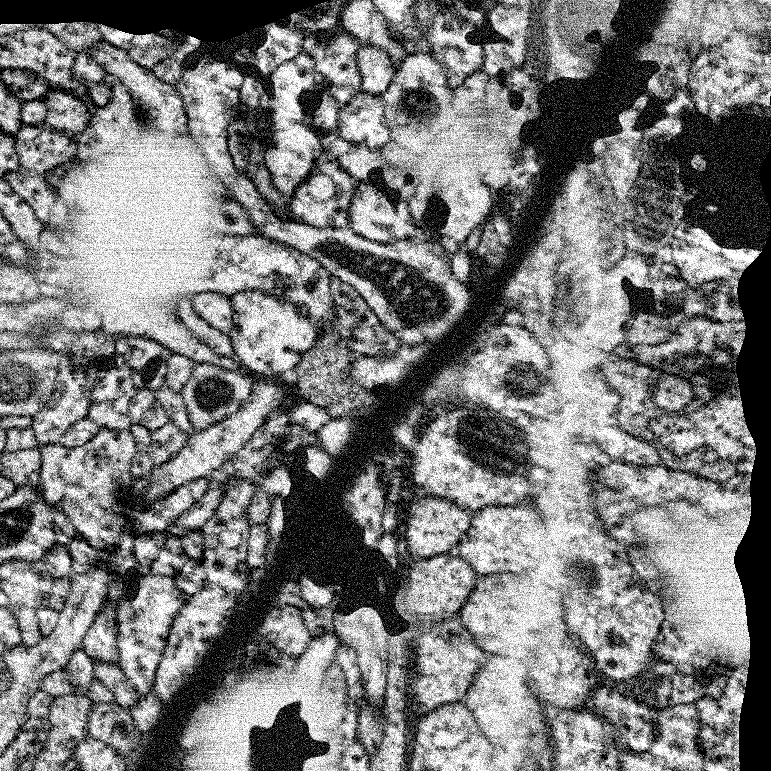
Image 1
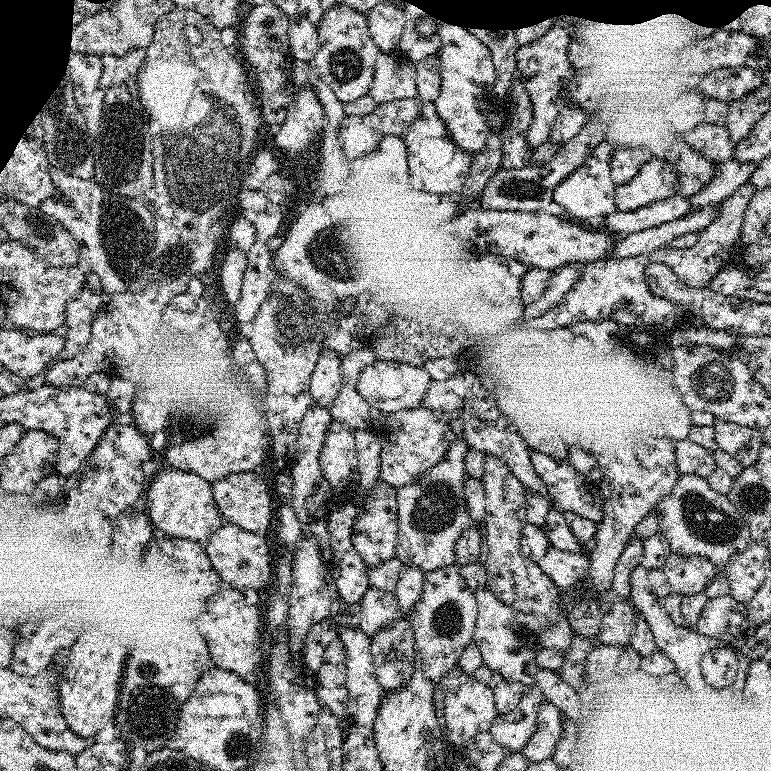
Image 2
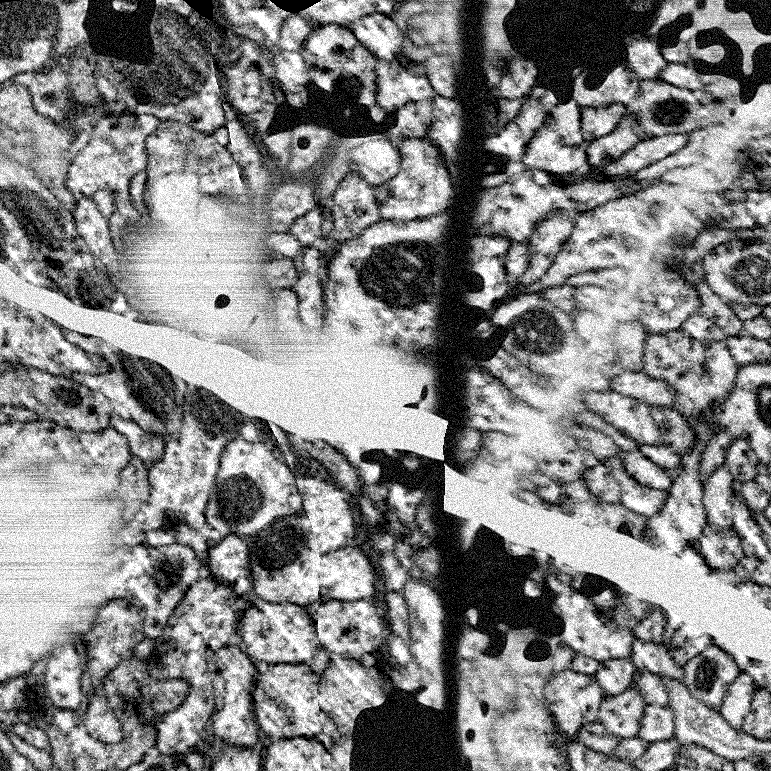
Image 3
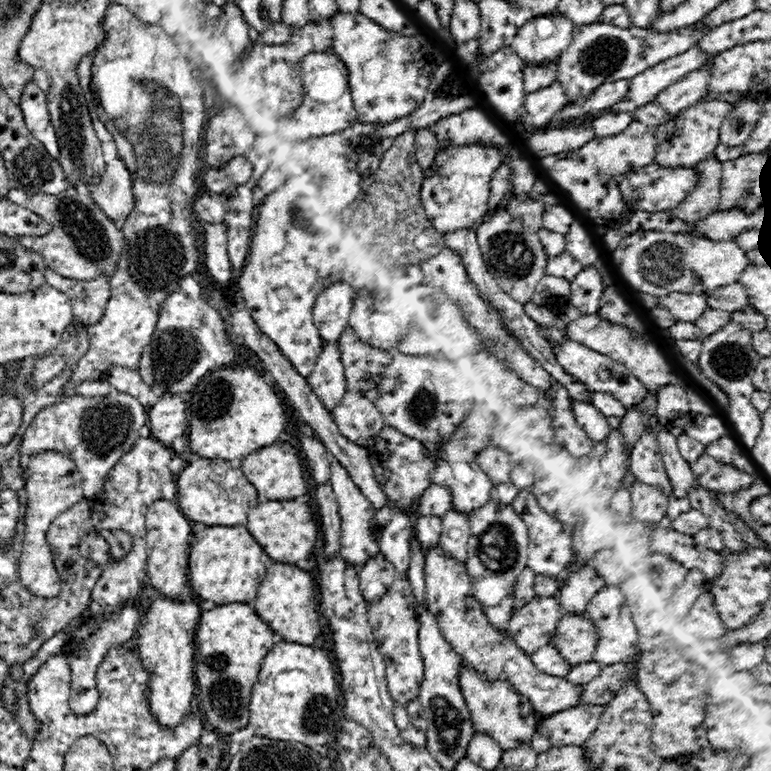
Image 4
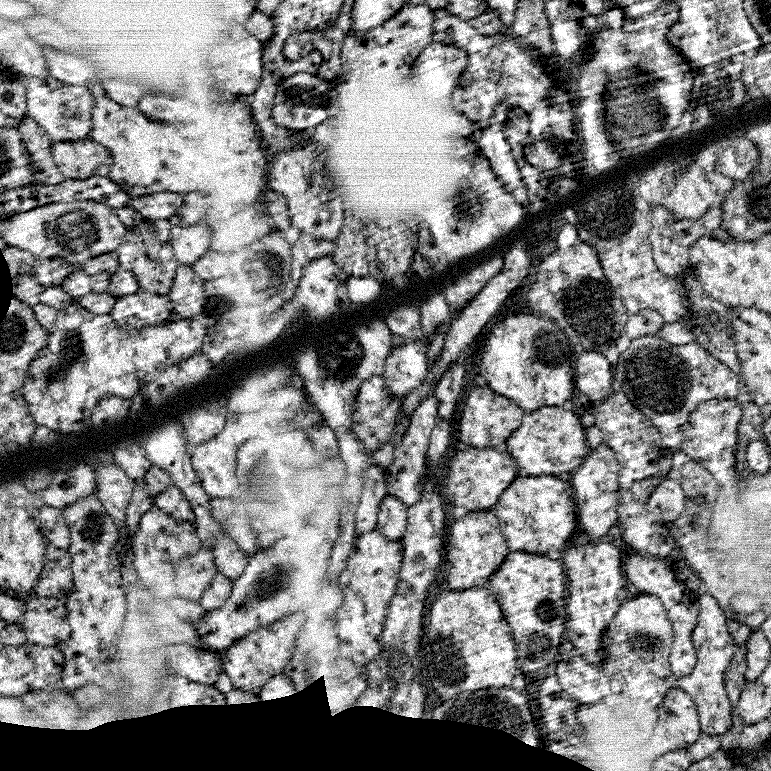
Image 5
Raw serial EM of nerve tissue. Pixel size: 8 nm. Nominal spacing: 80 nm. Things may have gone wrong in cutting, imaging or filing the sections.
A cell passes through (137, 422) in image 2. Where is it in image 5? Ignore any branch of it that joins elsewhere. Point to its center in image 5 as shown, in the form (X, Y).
(592, 372)

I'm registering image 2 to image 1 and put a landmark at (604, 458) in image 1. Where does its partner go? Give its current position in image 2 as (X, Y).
(89, 389)

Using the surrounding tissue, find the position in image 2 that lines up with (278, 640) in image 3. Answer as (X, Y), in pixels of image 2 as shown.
(183, 510)

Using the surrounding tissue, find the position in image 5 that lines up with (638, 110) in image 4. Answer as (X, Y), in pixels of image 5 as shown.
(104, 81)

